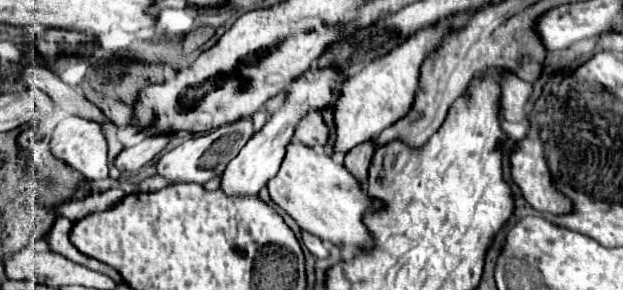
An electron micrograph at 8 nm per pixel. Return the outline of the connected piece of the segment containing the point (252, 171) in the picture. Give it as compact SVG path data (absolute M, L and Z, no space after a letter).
M316 69L314 79L310 83L296 79L290 87L288 87L288 99L284 101L284 105L280 107L280 111L276 111L272 115L272 119L262 127L260 133L256 133L242 149L240 153L228 163L228 167L224 169L222 177L220 177L220 191L226 193L228 197L252 197L258 195L260 189L278 173L276 169L282 163L282 155L286 153L286 143L292 141L292 133L294 127L298 125L298 121L302 119L302 115L310 113L310 111L324 111L326 107L330 107L330 103L334 101L332 97L332 89L334 83L342 83L342 77L336 69Z

